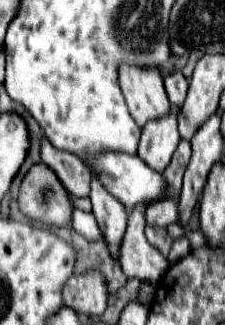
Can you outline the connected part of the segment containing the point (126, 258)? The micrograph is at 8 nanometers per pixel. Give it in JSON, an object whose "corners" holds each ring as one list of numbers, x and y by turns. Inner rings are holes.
{"corners":[[138,204,128,216,128,230,122,242,120,264,128,280,138,278,140,282,158,282,170,268,170,262,152,246,144,236,146,208,150,204]]}

